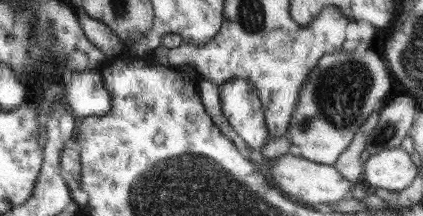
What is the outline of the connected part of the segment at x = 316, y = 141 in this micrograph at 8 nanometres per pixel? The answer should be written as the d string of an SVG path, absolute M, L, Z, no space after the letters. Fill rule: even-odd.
M370 48L362 54L346 50L327 54L320 57L318 65L311 70L295 106L290 130L285 134L292 144L298 146L302 158L334 166L366 118L384 106L392 88L392 76L386 62Z

